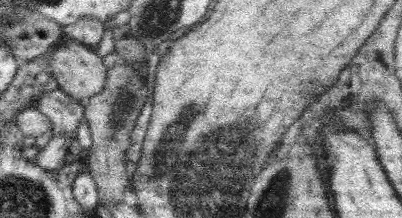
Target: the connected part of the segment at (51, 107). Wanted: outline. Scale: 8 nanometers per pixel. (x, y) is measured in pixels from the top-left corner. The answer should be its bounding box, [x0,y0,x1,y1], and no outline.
[32,89,85,136]

